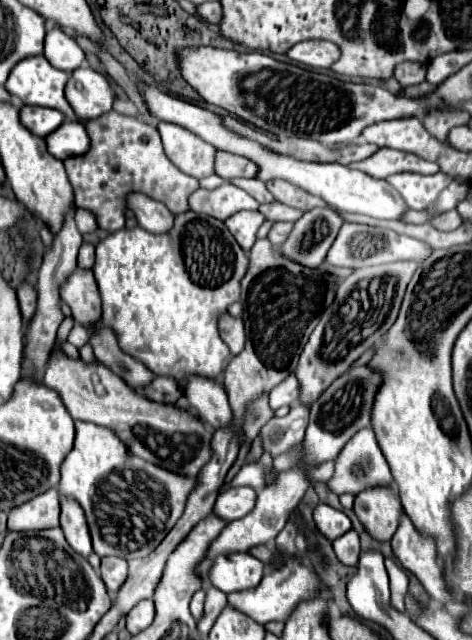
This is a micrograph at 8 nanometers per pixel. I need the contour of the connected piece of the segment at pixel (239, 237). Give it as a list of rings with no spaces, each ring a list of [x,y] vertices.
[[[239,211],[233,217],[229,217],[225,221],[225,225],[231,231],[231,235],[235,237],[235,241],[241,245],[241,249],[247,253],[253,247],[257,229],[261,227],[263,221],[265,219],[259,211]]]

